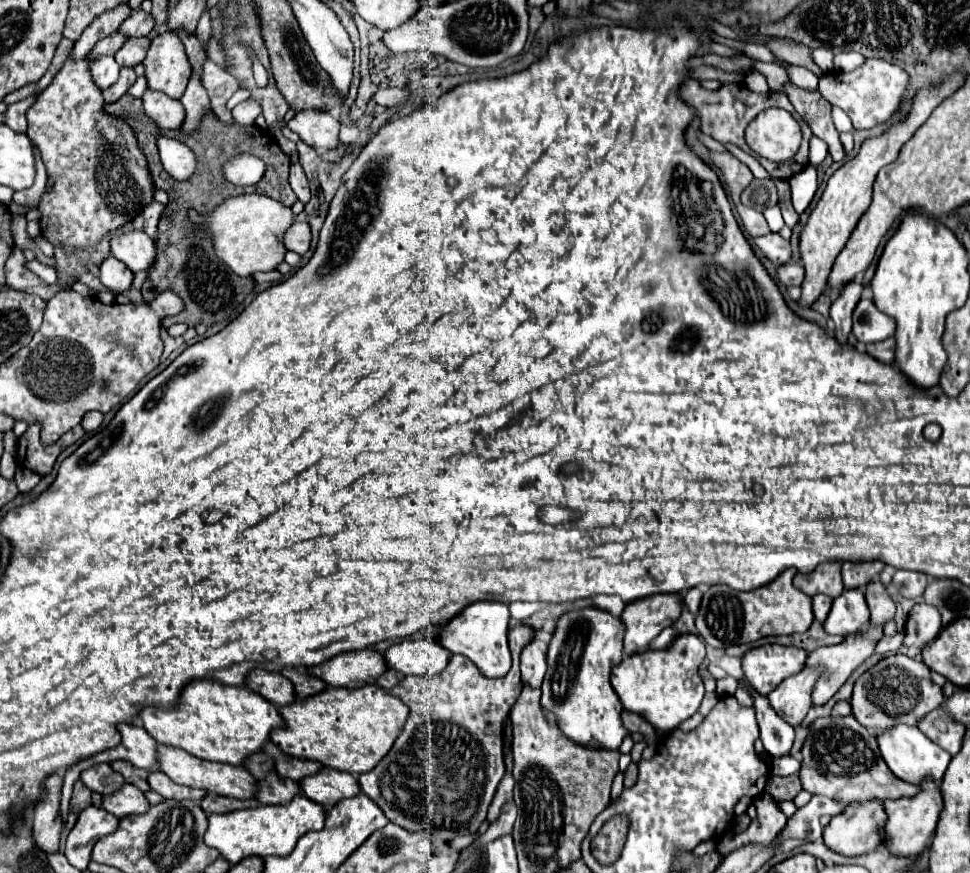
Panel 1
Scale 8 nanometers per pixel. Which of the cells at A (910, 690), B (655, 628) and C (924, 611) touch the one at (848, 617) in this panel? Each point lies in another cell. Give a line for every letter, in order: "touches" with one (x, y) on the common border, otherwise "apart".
A: apart
B: apart
C: apart

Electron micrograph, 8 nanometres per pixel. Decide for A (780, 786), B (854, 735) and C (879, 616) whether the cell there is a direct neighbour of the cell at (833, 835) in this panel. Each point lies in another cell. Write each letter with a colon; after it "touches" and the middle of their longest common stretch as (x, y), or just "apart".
A: apart
B: touches (864, 800)
C: apart

